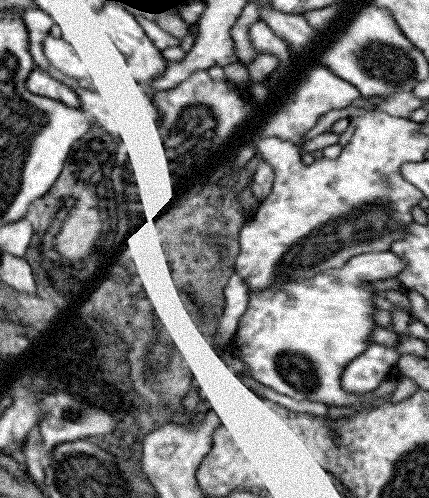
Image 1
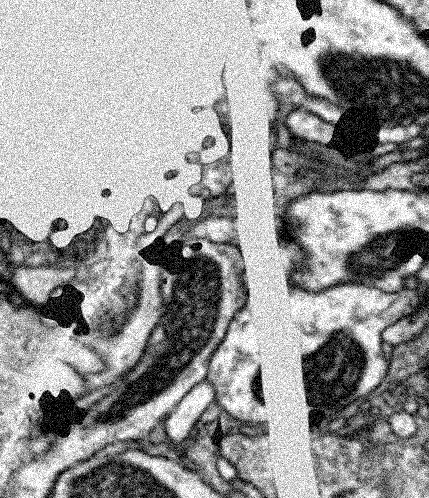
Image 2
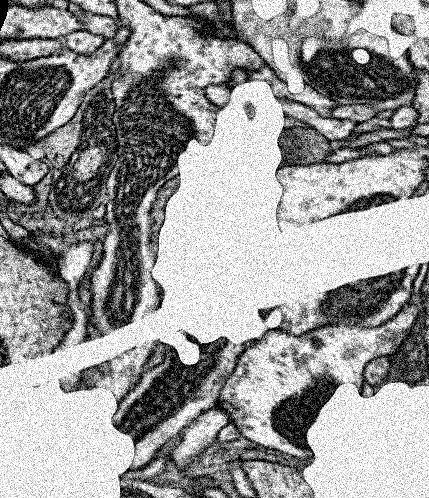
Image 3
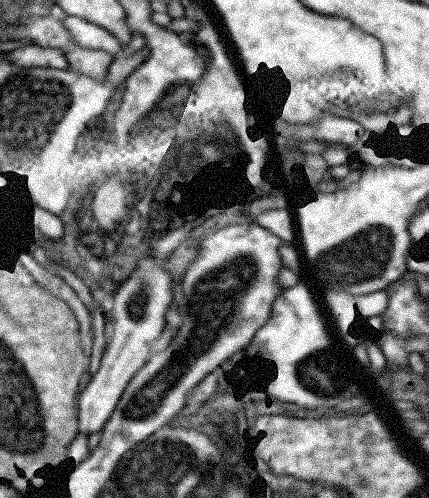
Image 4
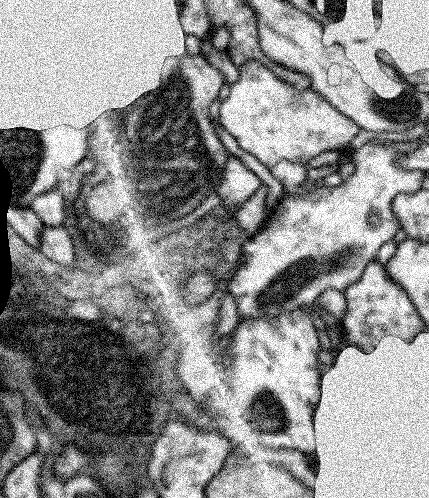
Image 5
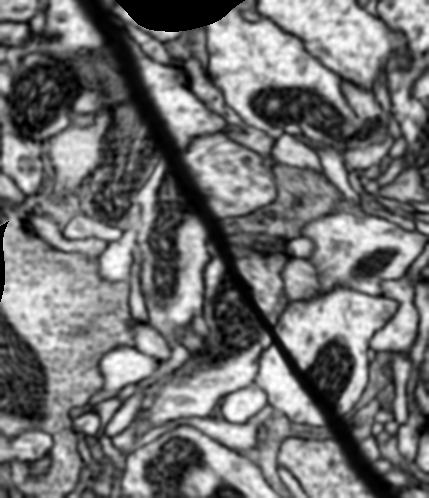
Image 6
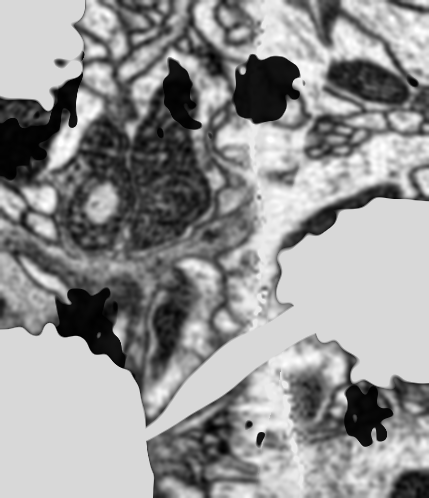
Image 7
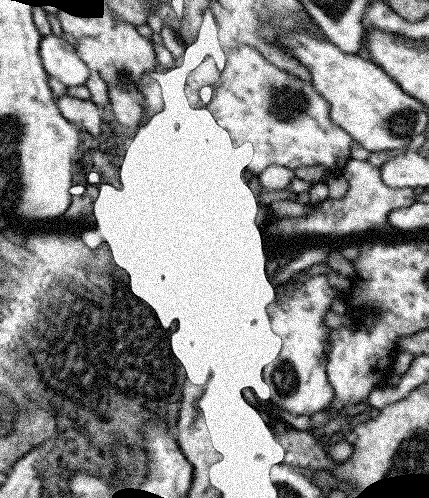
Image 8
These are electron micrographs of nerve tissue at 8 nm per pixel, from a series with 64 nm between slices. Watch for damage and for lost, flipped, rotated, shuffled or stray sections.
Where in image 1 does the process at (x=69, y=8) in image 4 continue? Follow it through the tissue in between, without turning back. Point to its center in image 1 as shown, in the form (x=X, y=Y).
(x=119, y=27)

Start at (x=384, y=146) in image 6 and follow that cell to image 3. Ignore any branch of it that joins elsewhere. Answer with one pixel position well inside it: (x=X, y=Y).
(x=345, y=112)

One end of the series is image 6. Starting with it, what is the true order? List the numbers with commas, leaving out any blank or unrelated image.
6, 2, 3, 4, 7, 1, 5, 8

